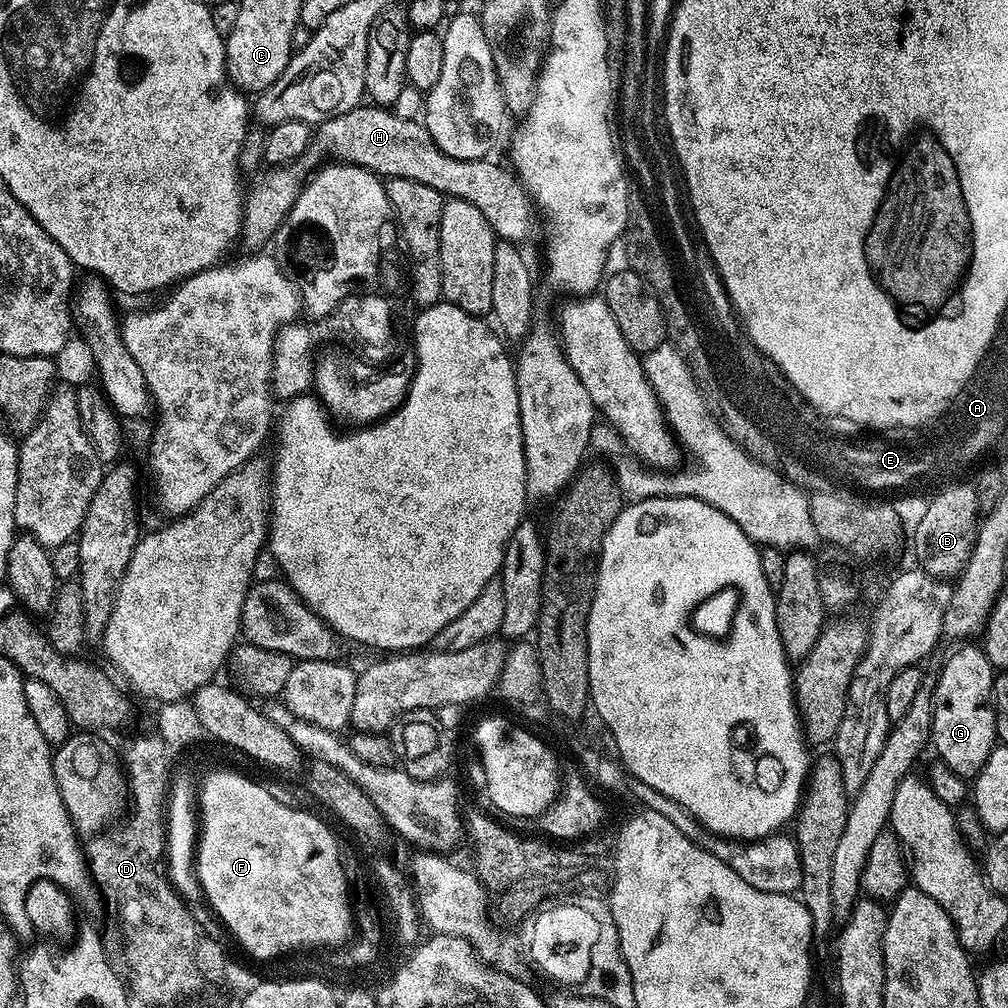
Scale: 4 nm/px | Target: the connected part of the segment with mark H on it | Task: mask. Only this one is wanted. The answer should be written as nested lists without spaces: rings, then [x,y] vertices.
[[[357,106],[346,114],[328,117],[315,129],[307,150],[297,160],[293,160],[291,164],[273,167],[253,188],[247,189],[242,244],[248,248],[256,248],[252,250],[263,249],[260,247],[275,237],[288,217],[288,212],[294,206],[310,173],[329,158],[367,168],[381,178],[402,176],[426,182],[428,186],[434,186],[434,190],[444,193],[445,197],[459,198],[478,206],[499,239],[521,242],[520,240],[531,238],[532,231],[536,228],[538,212],[527,188],[509,169],[508,173],[506,169],[499,168],[492,158],[459,160],[448,156],[440,151],[427,127],[419,119],[407,120],[404,116],[395,116],[392,110],[384,106],[364,107]]]

